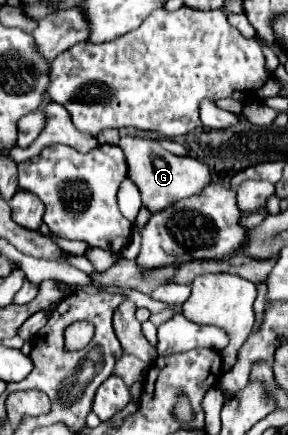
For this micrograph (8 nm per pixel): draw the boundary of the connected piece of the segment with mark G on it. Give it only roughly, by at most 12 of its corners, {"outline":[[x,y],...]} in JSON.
{"outline":[[121,137],[129,175],[149,213],[199,195],[205,163],[153,139]]}

